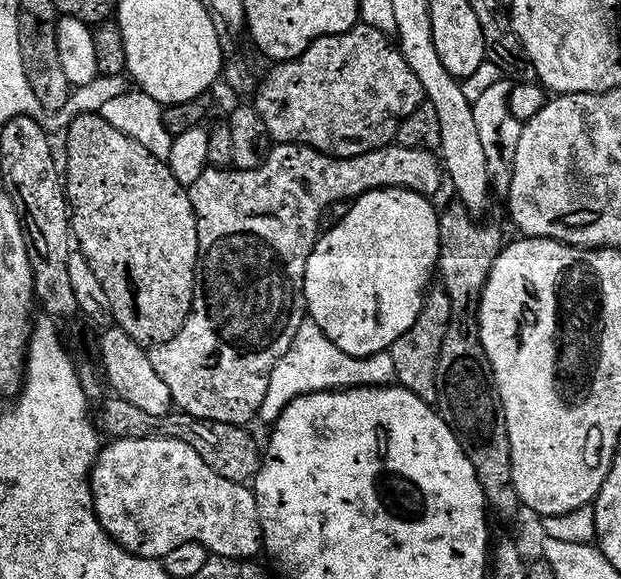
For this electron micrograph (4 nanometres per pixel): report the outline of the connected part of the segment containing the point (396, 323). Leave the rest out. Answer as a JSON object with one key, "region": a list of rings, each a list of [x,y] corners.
{"region":[[[368,190],[367,193],[359,195],[351,202],[349,216],[345,216],[345,220],[341,220],[341,224],[337,224],[337,228],[326,231],[315,243],[315,250],[309,256],[309,264],[305,268],[307,312],[310,321],[315,322],[317,328],[321,328],[321,332],[325,332],[325,336],[329,336],[329,340],[333,340],[333,344],[337,344],[337,348],[341,348],[341,352],[358,358],[373,356],[374,354],[386,354],[398,338],[405,336],[405,332],[409,332],[409,328],[413,328],[413,324],[417,324],[417,316],[421,316],[423,299],[427,297],[429,287],[432,285],[432,283],[430,284],[431,277],[433,279],[436,277],[439,264],[440,211],[435,210],[435,206],[431,202],[434,201],[428,195],[409,192],[408,190]]]}

